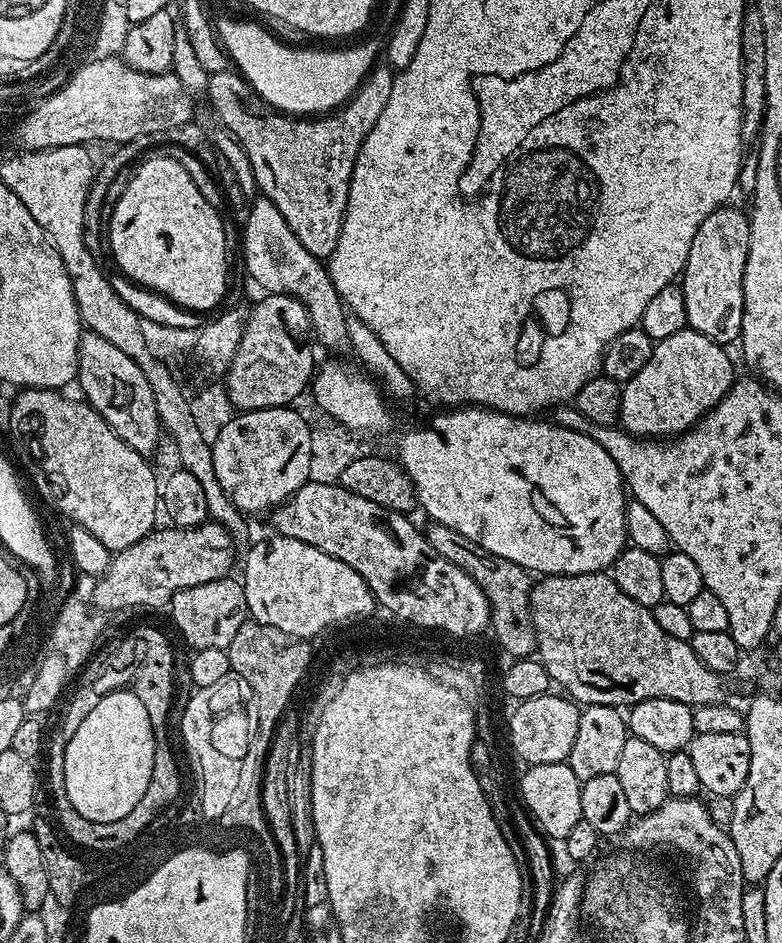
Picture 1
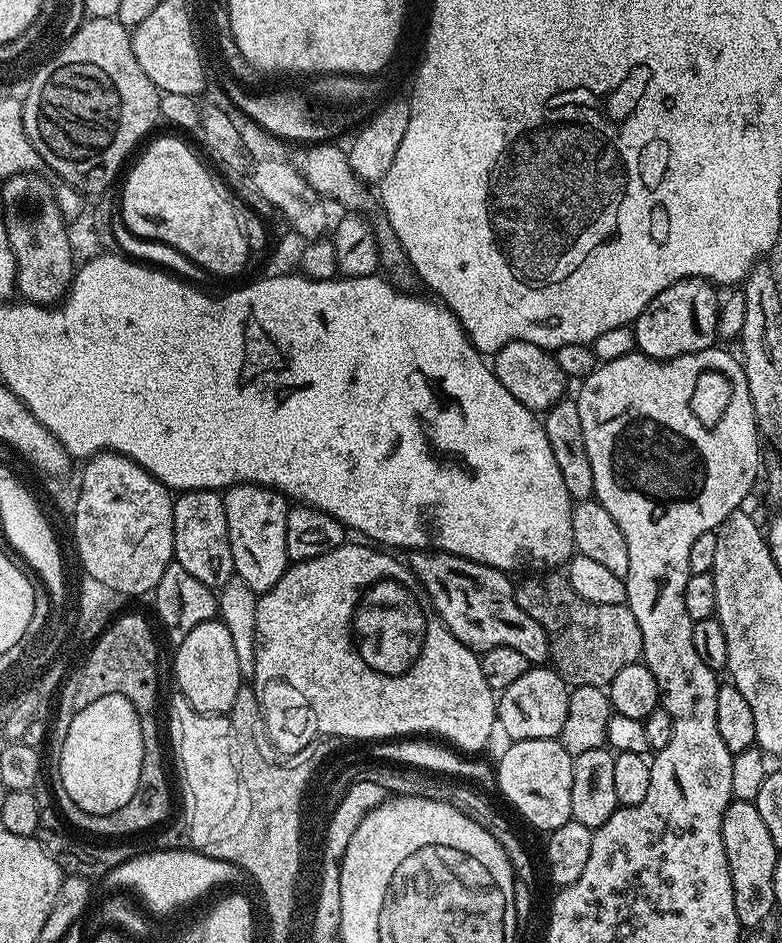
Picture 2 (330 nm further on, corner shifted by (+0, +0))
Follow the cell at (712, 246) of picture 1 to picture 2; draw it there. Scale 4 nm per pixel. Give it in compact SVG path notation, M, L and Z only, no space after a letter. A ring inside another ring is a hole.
M687 276L685 280L674 282L669 288L662 290L662 294L655 296L646 306L646 310L642 310L640 317L634 321L637 349L655 360L669 360L713 347L718 340L716 323L721 303L715 291L717 292L717 289L712 281L703 280L700 276Z

